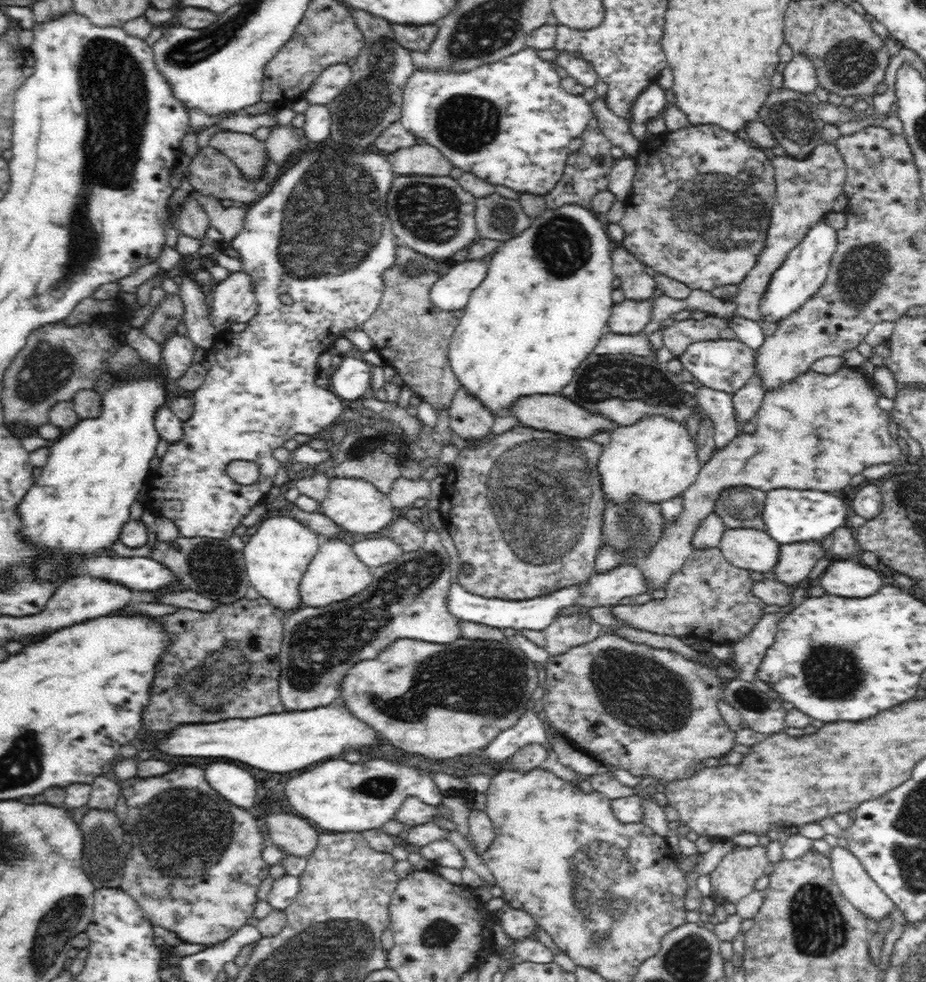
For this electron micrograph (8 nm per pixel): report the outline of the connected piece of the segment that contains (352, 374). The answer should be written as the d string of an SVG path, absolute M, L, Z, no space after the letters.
M355 355L342 357L341 363L331 370L328 391L346 400L367 396L371 367L367 361Z

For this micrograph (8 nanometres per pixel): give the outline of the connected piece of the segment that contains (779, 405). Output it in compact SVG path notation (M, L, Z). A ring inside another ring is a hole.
M843 365L837 371L832 374L819 374L814 371L807 371L806 373L799 374L794 381L787 382L782 388L775 389L774 392L766 392L763 396L760 408L754 420L756 421L756 429L752 433L745 433L743 431L738 432L739 434L726 446L715 450L712 458L701 465L700 472L696 477L696 480L683 492L683 511L682 514L675 520L674 523L669 523L665 530L662 532L660 542L656 543L652 554L648 555L648 558L644 559L644 563L640 566L643 575L645 576L645 584L649 585L648 591L658 590L658 588L665 587L668 579L682 566L684 562L694 552L694 547L691 545L691 540L695 536L696 528L698 525L712 513L712 506L716 501L719 500L720 494L725 492L727 489L734 488L735 486L749 486L752 489L762 490L765 493L768 490L774 490L779 488L789 488L796 490L817 490L820 492L829 493L832 490L842 490L850 484L850 478L860 474L864 468L868 466L874 466L875 464L888 464L900 458L900 447L895 440L894 428L889 420L889 412L878 407L878 399L882 394L876 395L875 391L879 390L877 385L872 378L868 377L865 373L860 371L860 367L852 367Z

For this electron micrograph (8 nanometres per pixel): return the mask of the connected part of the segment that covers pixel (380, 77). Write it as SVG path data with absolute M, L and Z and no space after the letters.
M350 8L350 11L365 42L360 54L357 54L356 62L351 66L353 75L348 86L332 102L328 102L326 107L330 111L330 142L338 146L344 144L345 148L364 149L372 145L384 129L400 118L403 88L416 68L412 62L412 52L396 42L388 21L364 10Z

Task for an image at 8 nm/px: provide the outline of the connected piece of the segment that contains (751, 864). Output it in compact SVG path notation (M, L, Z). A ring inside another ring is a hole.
M764 836L757 846L738 846L735 845L732 851L725 855L714 870L711 871L711 883L714 887L714 894L726 902L737 903L740 898L748 896L754 890L754 882L760 880L756 878L756 872L764 877L764 870L768 870L768 843L769 837Z

